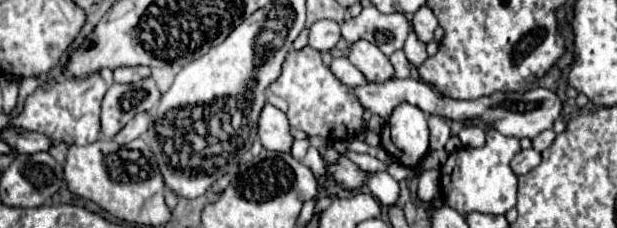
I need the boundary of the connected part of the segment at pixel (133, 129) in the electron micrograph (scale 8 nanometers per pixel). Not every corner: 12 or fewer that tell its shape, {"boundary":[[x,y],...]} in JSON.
{"boundary":[[151,114],[135,118],[115,136],[115,142],[131,142],[147,132]]}

